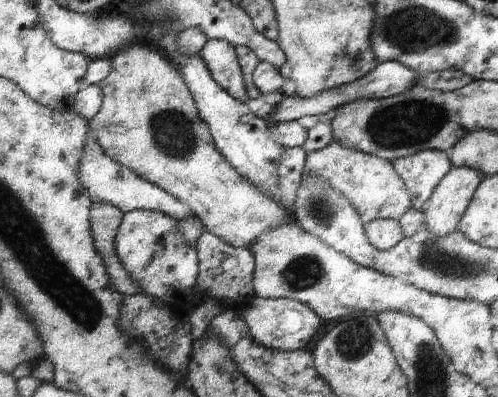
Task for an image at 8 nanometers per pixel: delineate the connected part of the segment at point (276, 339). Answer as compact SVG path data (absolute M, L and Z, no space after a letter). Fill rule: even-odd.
M278 297L277 299L251 298L241 306L244 322L254 340L269 349L297 351L308 346L320 326L320 317L303 302Z

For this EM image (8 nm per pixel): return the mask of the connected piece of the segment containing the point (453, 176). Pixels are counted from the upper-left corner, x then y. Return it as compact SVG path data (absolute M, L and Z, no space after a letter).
M452 167L424 206L425 228L437 237L456 231L478 186L480 178L475 170Z

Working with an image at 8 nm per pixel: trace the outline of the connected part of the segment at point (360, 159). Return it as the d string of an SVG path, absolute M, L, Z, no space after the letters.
M334 140L322 149L312 150L312 152L307 154L305 168L311 172L311 175L324 178L336 192L345 196L346 200L349 200L350 204L356 209L363 225L376 219L392 219L398 221L412 207L410 193L390 161L343 147Z

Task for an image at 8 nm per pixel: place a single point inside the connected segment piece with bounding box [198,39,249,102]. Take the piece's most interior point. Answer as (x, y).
(220, 57)

